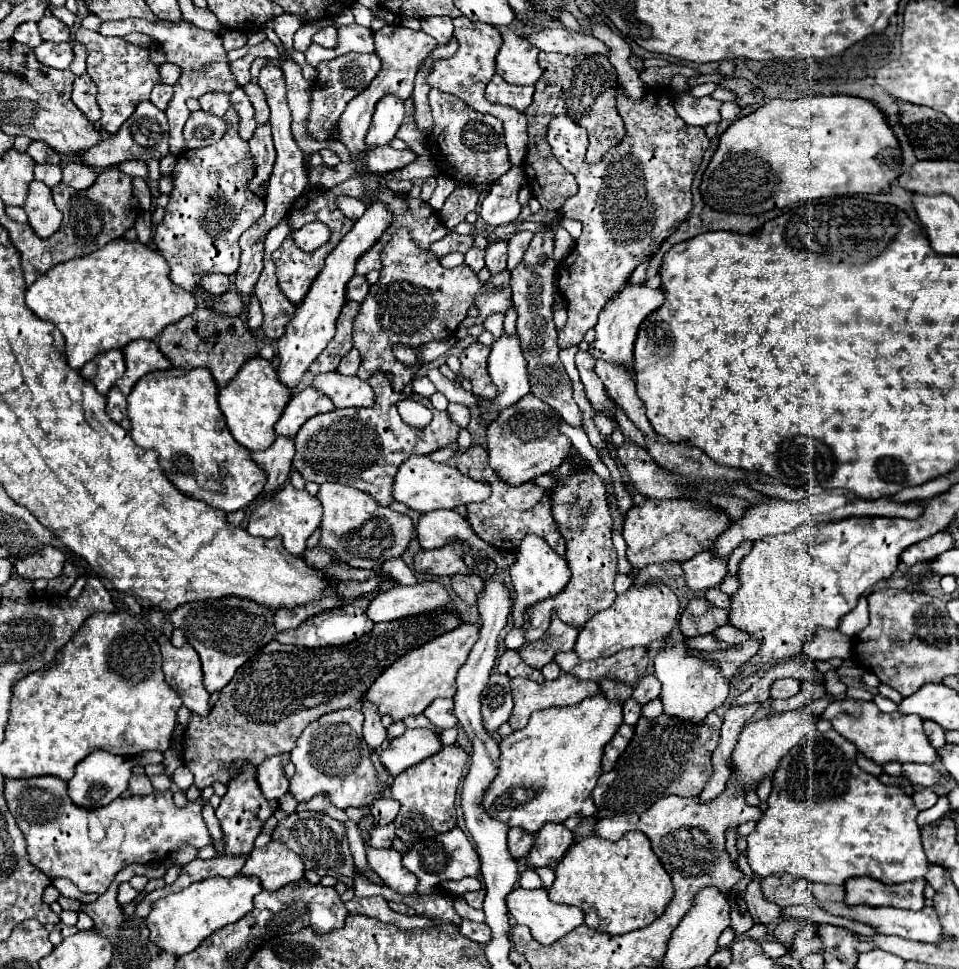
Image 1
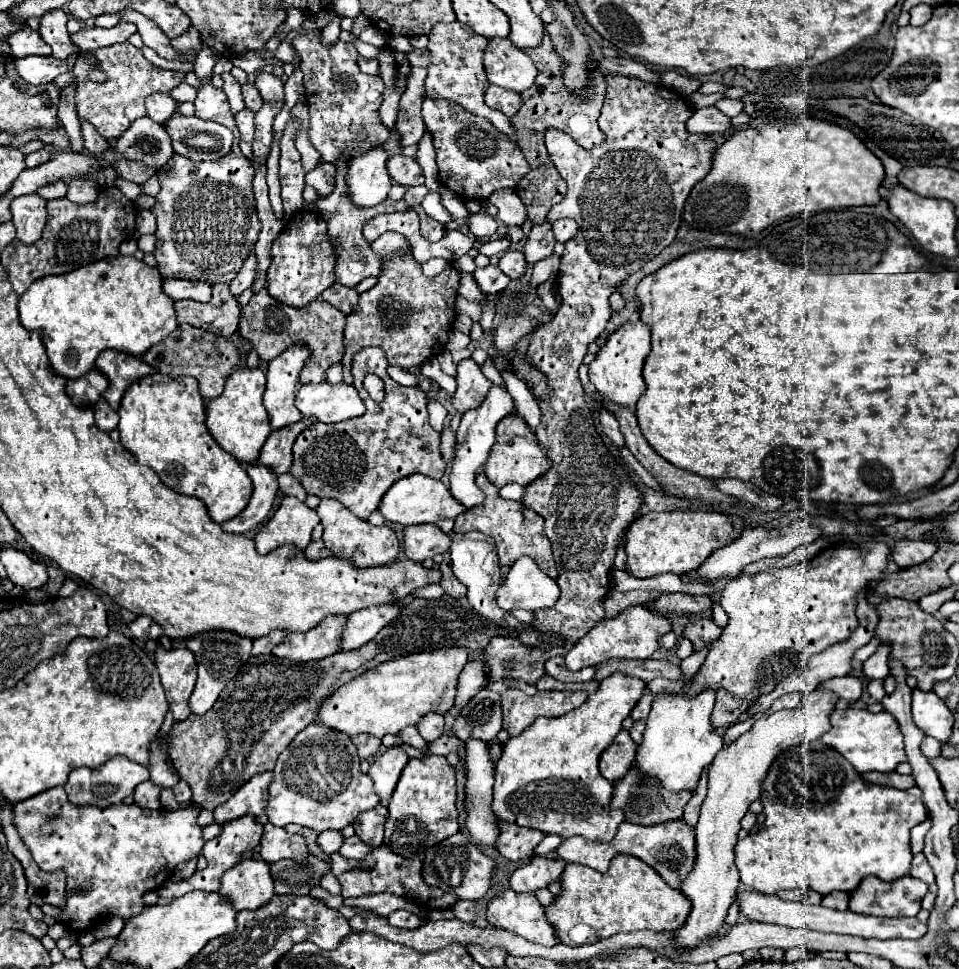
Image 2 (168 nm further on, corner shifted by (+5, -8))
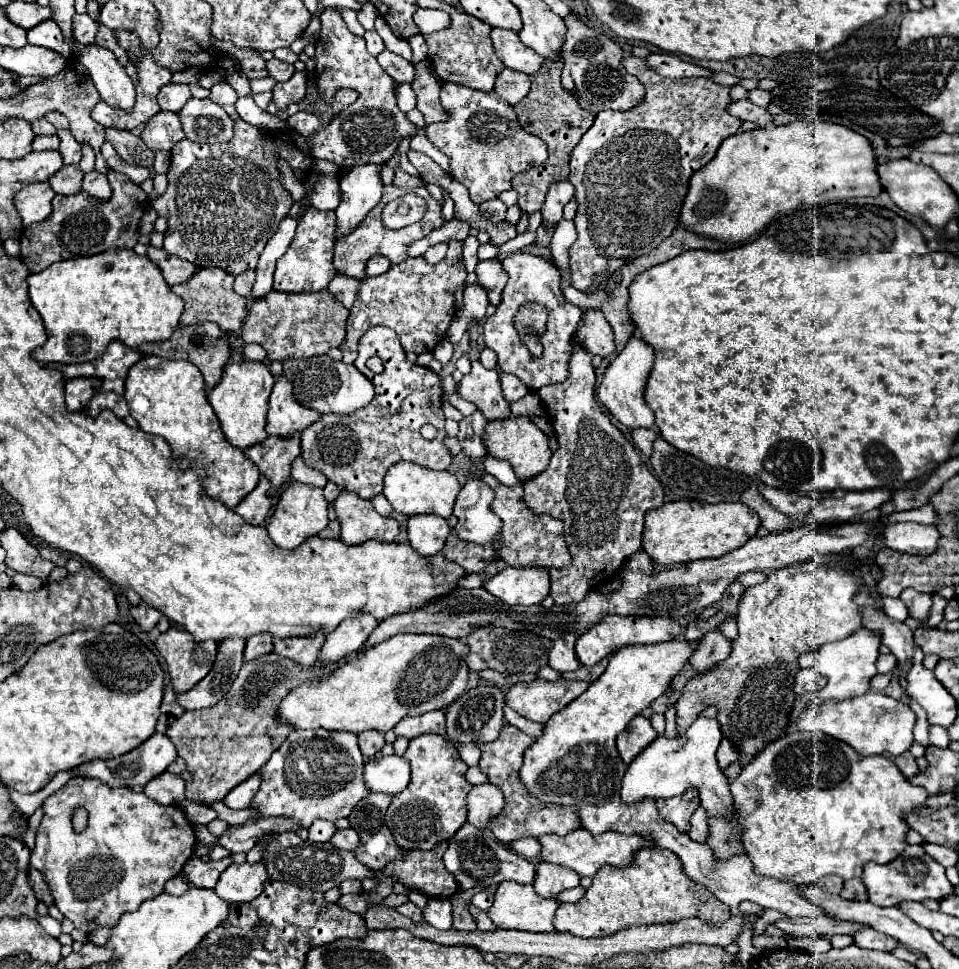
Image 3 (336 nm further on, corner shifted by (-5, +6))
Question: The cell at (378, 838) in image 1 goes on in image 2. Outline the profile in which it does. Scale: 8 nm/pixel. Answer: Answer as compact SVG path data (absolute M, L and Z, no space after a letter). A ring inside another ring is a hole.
M357 835L345 839L343 847L339 849L339 853L347 859L365 859L369 853L371 853L371 847L367 843L361 843L361 839L357 839Z

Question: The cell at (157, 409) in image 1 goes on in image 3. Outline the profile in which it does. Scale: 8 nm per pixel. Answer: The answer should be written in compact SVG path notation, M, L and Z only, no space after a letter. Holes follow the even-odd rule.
M153 355L141 357L141 361L137 361L129 369L129 375L125 381L125 399L127 399L130 408L130 415L135 417L135 421L139 423L139 429L149 435L163 437L171 445L173 459L177 461L177 465L181 469L189 469L189 467L201 469L201 475L203 475L201 485L211 499L219 499L225 507L233 509L245 495L249 495L257 487L259 477L261 477L259 469L255 469L253 461L247 459L241 449L233 447L223 437L219 419L207 401L207 389L203 383L203 375L189 361L167 361L167 359L153 357Z

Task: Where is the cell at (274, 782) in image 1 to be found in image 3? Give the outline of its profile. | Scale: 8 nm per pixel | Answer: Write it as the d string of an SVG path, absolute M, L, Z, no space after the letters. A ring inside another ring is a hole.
M251 775L247 781L243 781L233 791L229 791L227 797L223 799L223 803L229 809L247 809L251 805L251 799L259 791L259 785L261 785L261 779L257 775Z

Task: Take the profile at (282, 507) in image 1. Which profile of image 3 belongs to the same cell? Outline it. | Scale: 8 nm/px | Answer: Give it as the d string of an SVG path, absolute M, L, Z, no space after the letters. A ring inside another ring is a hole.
M291 481L289 487L281 493L273 515L269 517L267 533L275 541L277 547L281 547L281 549L295 549L305 539L309 539L313 535L319 535L327 527L327 523L329 523L327 507L329 507L329 503L323 497L323 489Z

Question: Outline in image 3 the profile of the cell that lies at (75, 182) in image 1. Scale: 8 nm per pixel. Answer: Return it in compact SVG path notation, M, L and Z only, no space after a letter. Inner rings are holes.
M91 171L83 177L83 191L87 191L91 197L97 197L99 201L107 201L111 197L111 187L107 181L107 175L99 171Z

